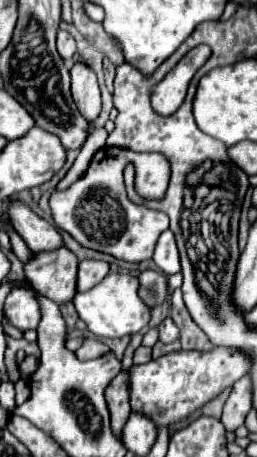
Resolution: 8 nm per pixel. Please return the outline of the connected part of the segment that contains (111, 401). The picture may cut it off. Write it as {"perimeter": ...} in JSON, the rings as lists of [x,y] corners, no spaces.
{"perimeter":[[[123,370],[105,390],[107,408],[111,414],[111,430],[115,436],[123,436],[123,426],[131,416],[129,400],[127,400],[127,370]]]}

